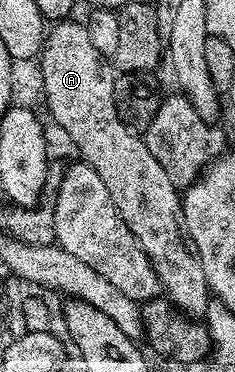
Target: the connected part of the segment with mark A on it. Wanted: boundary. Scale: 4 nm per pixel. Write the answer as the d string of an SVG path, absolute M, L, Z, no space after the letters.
M61 20L57 26L48 31L45 36L45 47L39 55L41 62L41 86L45 89L45 102L49 105L49 114L61 125L61 130L73 141L80 157L103 180L119 216L127 224L127 228L135 236L135 240L143 248L143 252L153 262L155 272L159 276L166 299L180 313L186 316L201 316L206 313L211 299L211 291L207 280L203 276L203 268L197 255L193 253L186 235L183 233L183 208L181 194L178 187L173 186L171 180L163 170L159 161L151 156L144 137L140 133L131 132L117 111L115 88L113 87L114 71L110 63L91 44L88 25L84 21Z

